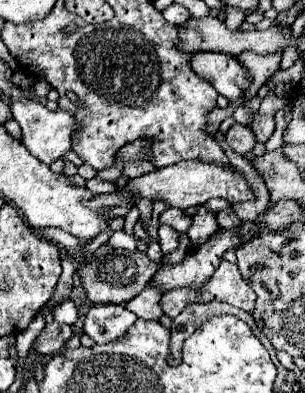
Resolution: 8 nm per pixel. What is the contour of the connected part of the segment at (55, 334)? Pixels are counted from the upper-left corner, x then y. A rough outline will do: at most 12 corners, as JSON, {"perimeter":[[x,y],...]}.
{"perimeter":[[52,322],[36,338],[40,354],[56,354],[74,336],[68,324]]}

